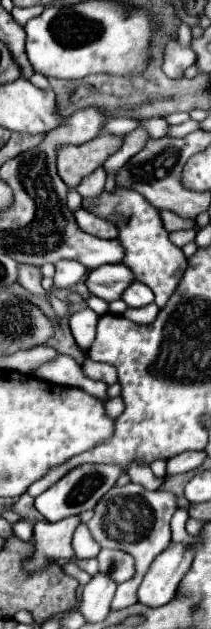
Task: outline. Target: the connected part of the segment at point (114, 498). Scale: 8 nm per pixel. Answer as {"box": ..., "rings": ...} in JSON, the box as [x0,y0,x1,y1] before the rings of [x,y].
{"box":[87,482,177,610],"rings":[[[133,482],[123,488],[113,486],[103,496],[103,500],[99,500],[99,504],[93,508],[93,518],[87,522],[87,528],[95,538],[95,542],[101,548],[119,548],[135,558],[135,576],[117,586],[115,598],[111,602],[113,610],[123,610],[137,602],[137,588],[147,568],[151,566],[155,556],[171,544],[169,522],[175,510],[177,510],[177,502],[171,492],[163,492],[163,490],[149,492],[141,484],[133,484]]]}

